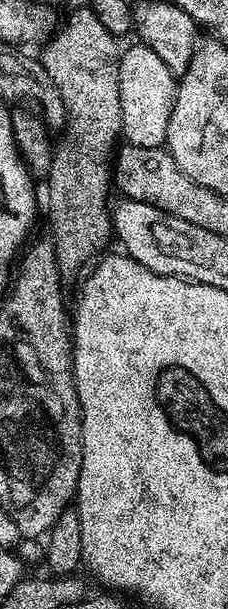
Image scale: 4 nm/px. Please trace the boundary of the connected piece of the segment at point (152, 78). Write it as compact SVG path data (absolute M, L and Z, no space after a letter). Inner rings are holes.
M143 45L123 48L118 69L118 93L122 105L123 138L133 147L158 147L168 138L170 113L176 100L177 76L154 53L154 49Z

